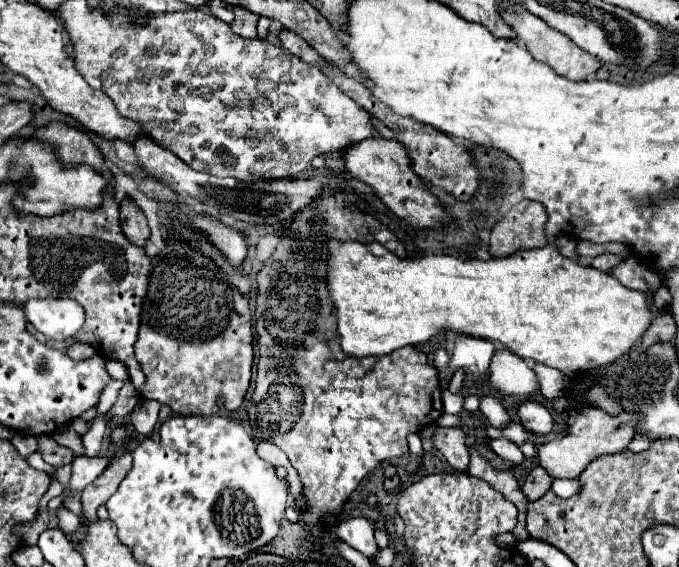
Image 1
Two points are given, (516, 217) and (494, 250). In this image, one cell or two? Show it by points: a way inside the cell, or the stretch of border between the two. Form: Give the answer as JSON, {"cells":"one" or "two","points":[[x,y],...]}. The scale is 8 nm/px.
{"cells":"one","points":[[515,226],[495,235]]}

